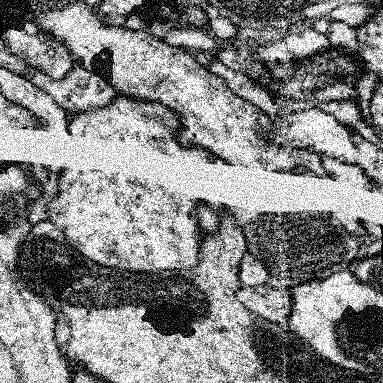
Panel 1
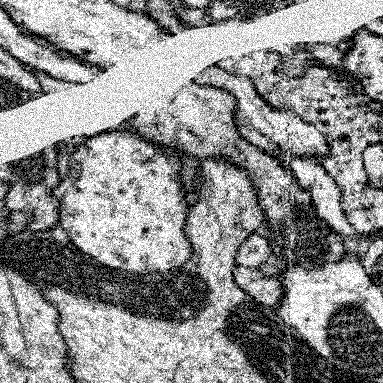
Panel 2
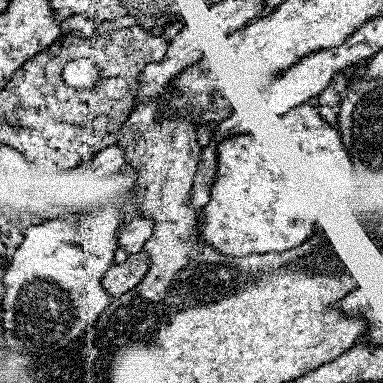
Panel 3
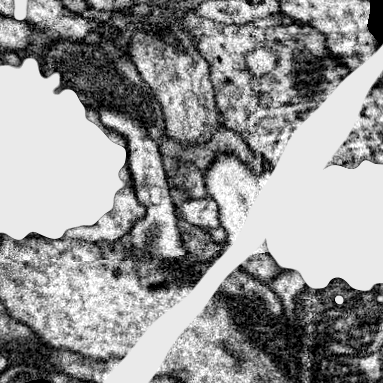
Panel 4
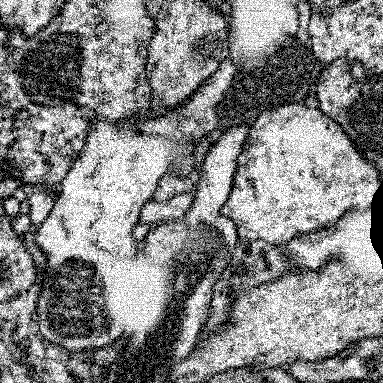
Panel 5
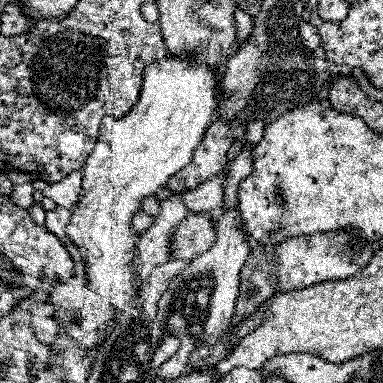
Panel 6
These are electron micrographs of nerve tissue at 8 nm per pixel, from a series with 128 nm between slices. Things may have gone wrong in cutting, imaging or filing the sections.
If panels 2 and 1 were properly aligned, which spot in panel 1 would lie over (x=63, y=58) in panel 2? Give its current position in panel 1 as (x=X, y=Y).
(x=71, y=63)

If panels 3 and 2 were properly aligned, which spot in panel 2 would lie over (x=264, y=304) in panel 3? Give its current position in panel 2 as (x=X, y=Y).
(x=113, y=313)

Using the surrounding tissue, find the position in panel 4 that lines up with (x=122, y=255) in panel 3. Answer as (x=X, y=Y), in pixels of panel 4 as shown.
(x=222, y=240)

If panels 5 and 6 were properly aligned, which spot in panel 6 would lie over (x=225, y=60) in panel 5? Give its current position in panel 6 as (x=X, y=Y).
(x=239, y=66)

